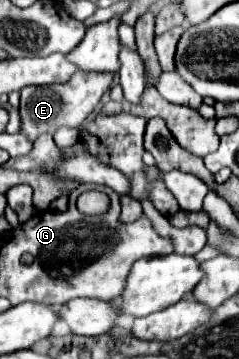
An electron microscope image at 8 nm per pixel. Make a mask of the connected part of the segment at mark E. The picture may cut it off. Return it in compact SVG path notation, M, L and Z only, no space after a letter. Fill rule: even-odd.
M77 71L69 83L65 85L49 85L49 87L23 87L21 91L21 121L23 121L23 133L35 141L39 133L43 131L57 131L59 127L67 125L67 127L81 127L81 123L89 117L89 113L95 111L95 107L99 105L103 93L111 87L115 75L107 75L107 73L85 73L85 71Z

